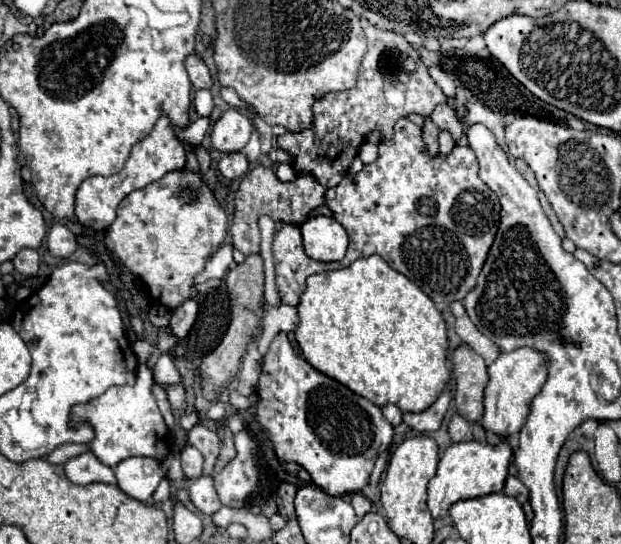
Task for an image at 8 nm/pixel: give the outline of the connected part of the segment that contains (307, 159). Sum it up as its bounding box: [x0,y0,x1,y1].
[274,19,446,187]

